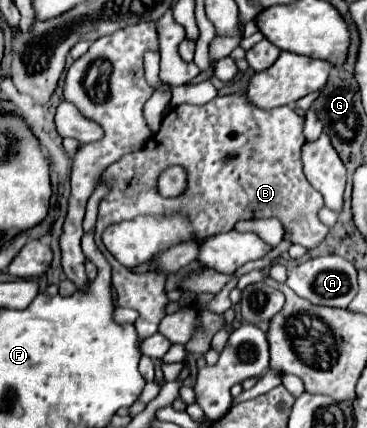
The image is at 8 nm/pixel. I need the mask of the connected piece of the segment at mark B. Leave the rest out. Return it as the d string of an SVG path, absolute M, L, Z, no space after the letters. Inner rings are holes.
M225 96L213 98L203 106L179 104L165 114L159 132L139 152L123 156L105 170L103 182L111 184L111 192L99 206L95 242L113 268L111 284L117 292L117 304L139 312L135 322L137 346L157 332L159 322L167 314L167 274L149 270L147 276L141 276L141 272L121 266L101 242L103 230L113 222L133 220L141 214L183 214L191 220L193 236L207 238L233 230L239 220L277 216L295 244L307 250L315 248L325 240L329 228L317 218L323 198L303 174L303 144L303 118L291 106L263 110L245 96ZM169 166L183 166L187 170L187 188L177 198L161 198L157 194L157 178Z

